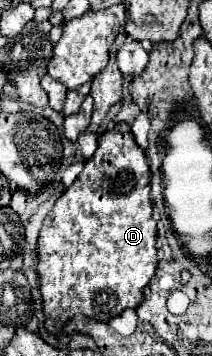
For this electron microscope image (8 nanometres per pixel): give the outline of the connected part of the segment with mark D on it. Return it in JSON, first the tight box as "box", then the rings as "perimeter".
{"box":[36,124,156,336],"perimeter":[[[122,124],[122,132],[108,130],[100,136],[98,148],[90,160],[86,160],[84,170],[74,180],[70,188],[58,198],[50,214],[46,216],[36,252],[38,252],[38,278],[40,292],[44,300],[46,330],[52,336],[60,336],[58,330],[66,326],[76,314],[94,318],[98,322],[108,322],[110,318],[122,314],[126,308],[136,308],[142,302],[142,290],[156,272],[156,222],[152,220],[150,202],[150,170],[144,150],[136,144],[130,126]]]}

